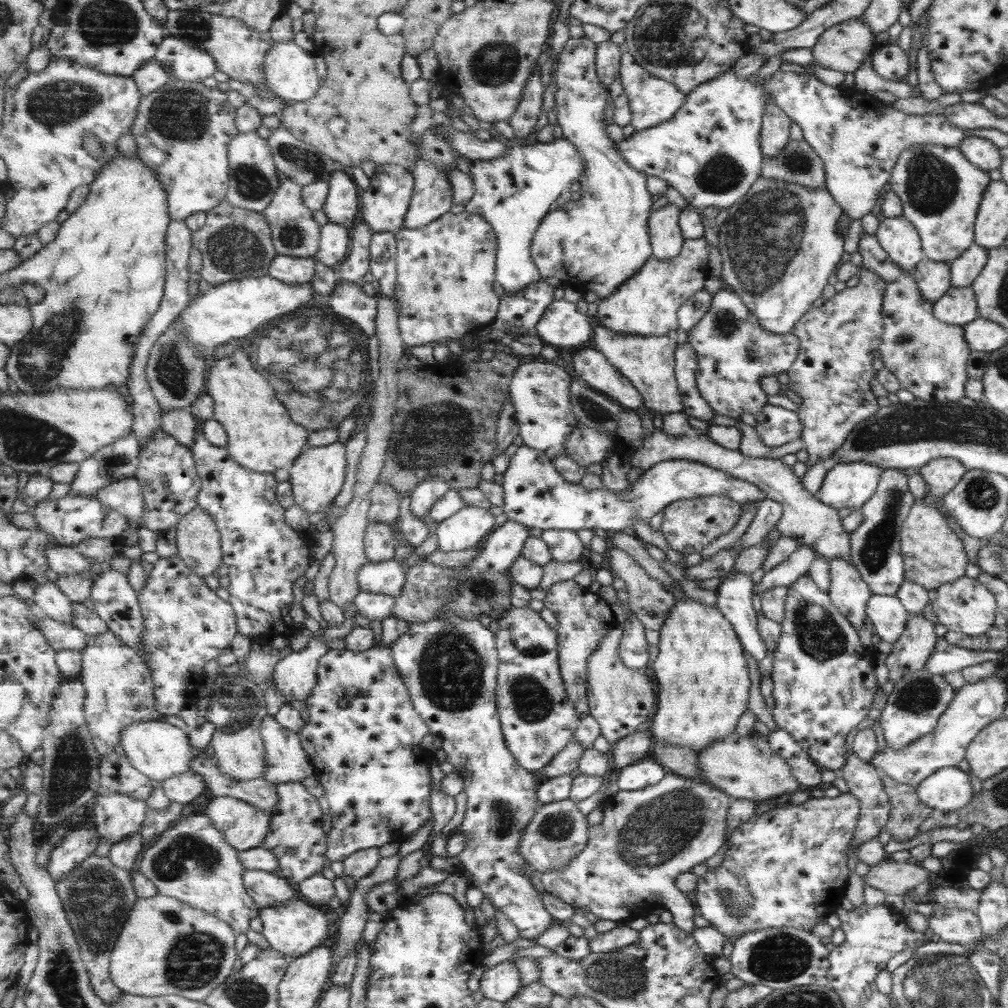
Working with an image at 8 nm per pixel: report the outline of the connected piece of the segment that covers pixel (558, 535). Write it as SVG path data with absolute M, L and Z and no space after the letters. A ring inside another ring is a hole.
M545 530L542 538L550 545L558 562L578 562L584 559L589 551L575 530Z

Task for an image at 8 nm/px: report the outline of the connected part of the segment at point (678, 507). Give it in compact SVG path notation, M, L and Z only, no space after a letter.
M706 495L673 502L666 508L662 532L666 534L670 546L682 554L702 552L705 546L722 534L728 534L740 520L742 505L722 495Z

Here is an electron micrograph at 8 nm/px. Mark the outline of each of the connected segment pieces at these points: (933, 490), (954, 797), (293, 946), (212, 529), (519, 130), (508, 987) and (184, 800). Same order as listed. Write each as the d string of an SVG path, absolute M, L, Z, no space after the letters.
M935 459L917 471L926 481L928 493L943 498L960 482L967 469L955 459Z
M957 766L936 770L915 789L922 804L943 812L964 808L975 794L972 791L970 775Z
M299 898L284 902L280 906L261 908L260 918L264 924L262 933L269 941L270 947L294 958L307 956L316 948L332 943L337 929L337 924L330 920L326 912L322 912L308 900Z
M198 506L186 515L178 525L178 542L180 556L195 573L203 577L217 575L216 570L224 564L223 534L211 513Z
M536 66L534 76L524 90L524 98L515 115L508 121L517 137L528 138L532 133L539 132L544 124L544 94L547 86L542 84L541 67Z
M506 961L485 969L480 988L486 997L507 1003L522 990L522 974L514 961Z
M194 770L165 780L162 787L171 801L182 805L194 802L198 796L204 794L206 788L209 788L202 775Z

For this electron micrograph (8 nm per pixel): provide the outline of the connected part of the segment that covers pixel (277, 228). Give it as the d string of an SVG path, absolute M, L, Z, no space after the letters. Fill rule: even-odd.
M286 174L280 175L282 186L272 204L263 212L271 223L275 245L280 255L317 256L323 242L323 228L314 220L314 211L304 202L304 186Z

